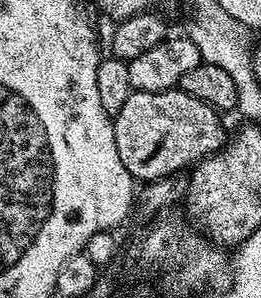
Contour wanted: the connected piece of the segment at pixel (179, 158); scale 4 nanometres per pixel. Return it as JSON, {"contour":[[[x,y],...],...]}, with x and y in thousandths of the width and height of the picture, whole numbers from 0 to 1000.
{"contour":[[[690,302],[659,309],[510,309],[471,369],[429,393],[441,436],[441,503],[513,607],[625,601],[720,567],[762,537],[847,507],[870,480],[870,440],[847,419],[851,379],[793,342],[732,329]]]}

